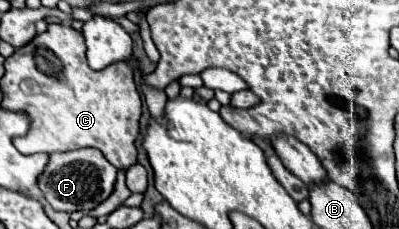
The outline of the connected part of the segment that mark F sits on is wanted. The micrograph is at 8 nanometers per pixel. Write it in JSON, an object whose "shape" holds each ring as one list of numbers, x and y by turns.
{"shape":[[81,149,73,153,49,155,49,163,39,175,37,187,41,189,43,197,49,201,49,205,55,211,65,211,65,213,85,211,87,213,111,195,115,177,117,177,117,169,113,169,113,165,109,165,109,161,105,161,105,157,97,153,97,149]]}

